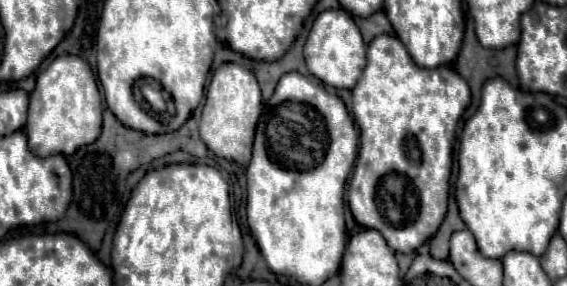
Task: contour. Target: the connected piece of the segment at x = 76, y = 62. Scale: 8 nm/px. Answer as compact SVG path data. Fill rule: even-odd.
M64 54L58 56L36 80L36 88L30 94L30 108L28 108L28 122L24 132L28 136L28 146L36 156L50 156L50 154L74 154L78 148L92 144L100 136L102 128L102 100L94 80L94 74L88 62L80 56Z

